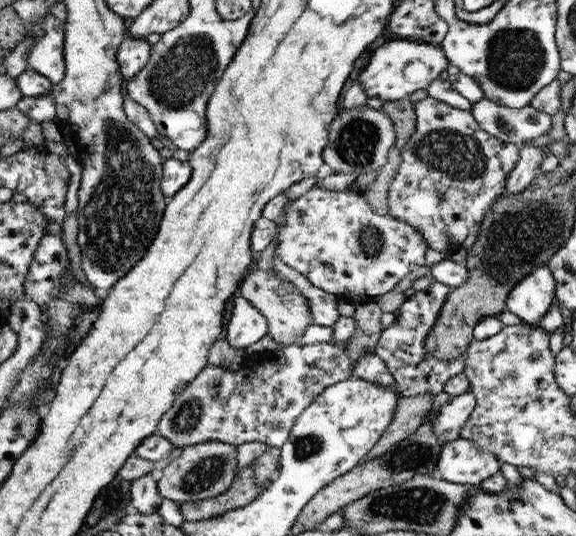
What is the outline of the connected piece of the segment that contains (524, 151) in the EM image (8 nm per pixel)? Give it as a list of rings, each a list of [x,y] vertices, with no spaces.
[[[530,140],[520,146],[520,160],[507,178],[504,194],[514,195],[525,190],[537,176],[542,165],[542,150],[540,146],[531,145]]]

